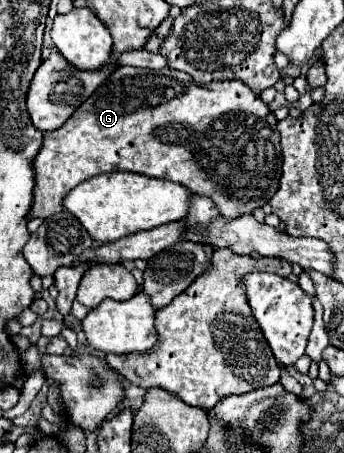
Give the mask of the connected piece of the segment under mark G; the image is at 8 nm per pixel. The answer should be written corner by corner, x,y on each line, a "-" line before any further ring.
116,67
112,75
76,109
76,113
56,131
44,133
42,151
36,155
36,189
30,219
46,219
62,211
62,199
78,183
110,173
132,171
154,179
184,185
194,195
206,195
214,201
222,217
240,217
264,207
278,191
282,173
280,133
270,107
242,81
220,81
196,85
192,77
174,69
136,69

